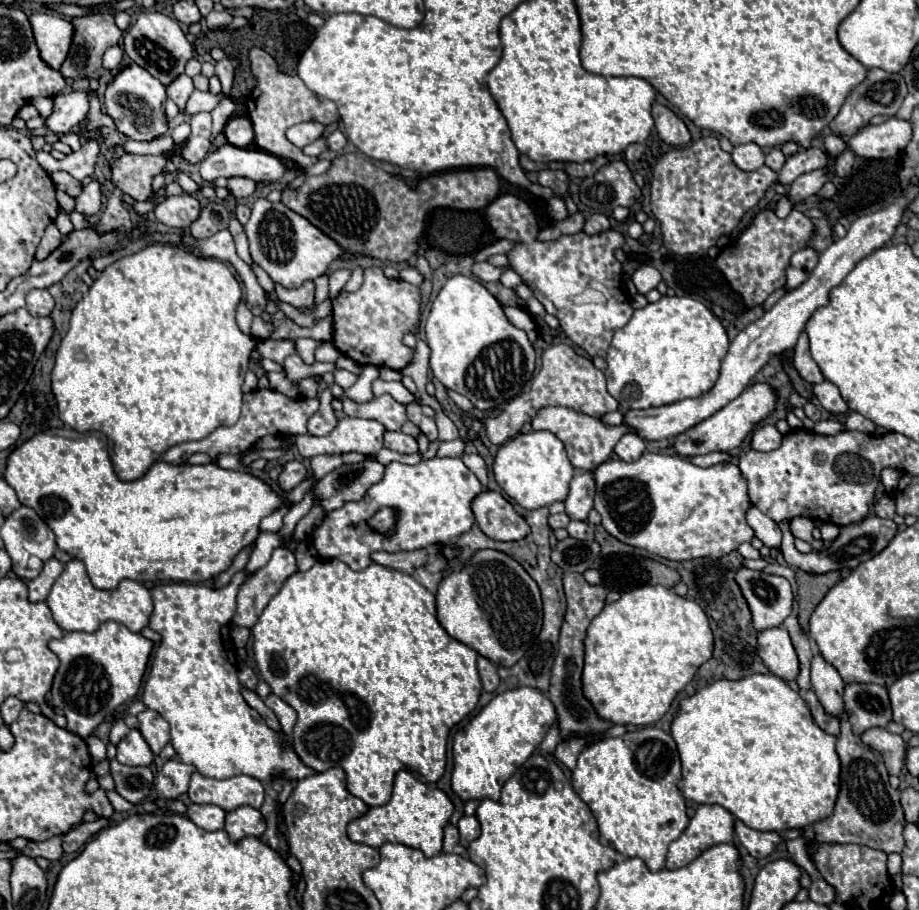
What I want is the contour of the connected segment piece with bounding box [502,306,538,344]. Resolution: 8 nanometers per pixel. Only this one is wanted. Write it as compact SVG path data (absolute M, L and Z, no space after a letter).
M502 306L502 308L504 308L504 314L506 314L508 322L510 322L512 326L516 326L516 328L522 328L522 330L528 334L528 340L530 340L532 344L536 344L538 334L536 334L536 324L534 324L532 314L530 314L528 310L520 308L520 306Z

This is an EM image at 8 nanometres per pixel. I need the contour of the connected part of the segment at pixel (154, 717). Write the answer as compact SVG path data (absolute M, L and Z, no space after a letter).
M144 710L136 718L140 722L140 726L138 726L140 734L148 742L150 750L158 756L160 750L170 742L170 726L168 726L168 722L154 710Z

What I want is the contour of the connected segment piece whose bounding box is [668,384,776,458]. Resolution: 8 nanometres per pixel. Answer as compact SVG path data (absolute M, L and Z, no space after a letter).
M754 384L750 388L746 388L736 400L732 400L730 404L726 404L722 410L718 410L716 414L712 414L710 418L706 418L704 422L692 426L690 430L682 432L676 436L676 440L672 442L672 446L668 446L676 456L700 456L700 454L708 454L708 452L730 452L736 446L740 446L740 442L746 438L746 434L766 416L772 414L776 404L776 394L768 384Z

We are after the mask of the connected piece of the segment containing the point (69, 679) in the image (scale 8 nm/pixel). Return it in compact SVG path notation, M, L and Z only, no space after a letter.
M114 620L102 622L96 632L66 632L62 638L50 640L48 646L60 658L60 666L52 684L52 704L64 712L68 720L66 728L84 740L94 732L94 728L108 714L112 714L116 708L130 702L138 694L144 670L148 666L148 658L152 652L152 642L148 638L144 638L142 634L130 632L128 628L124 628Z

